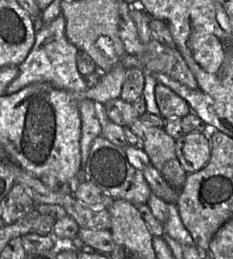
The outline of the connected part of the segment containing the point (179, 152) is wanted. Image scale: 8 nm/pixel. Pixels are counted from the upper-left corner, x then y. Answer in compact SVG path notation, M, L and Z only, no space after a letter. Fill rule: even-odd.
M190 132L176 140L176 156L187 173L201 170L211 157L209 134Z

